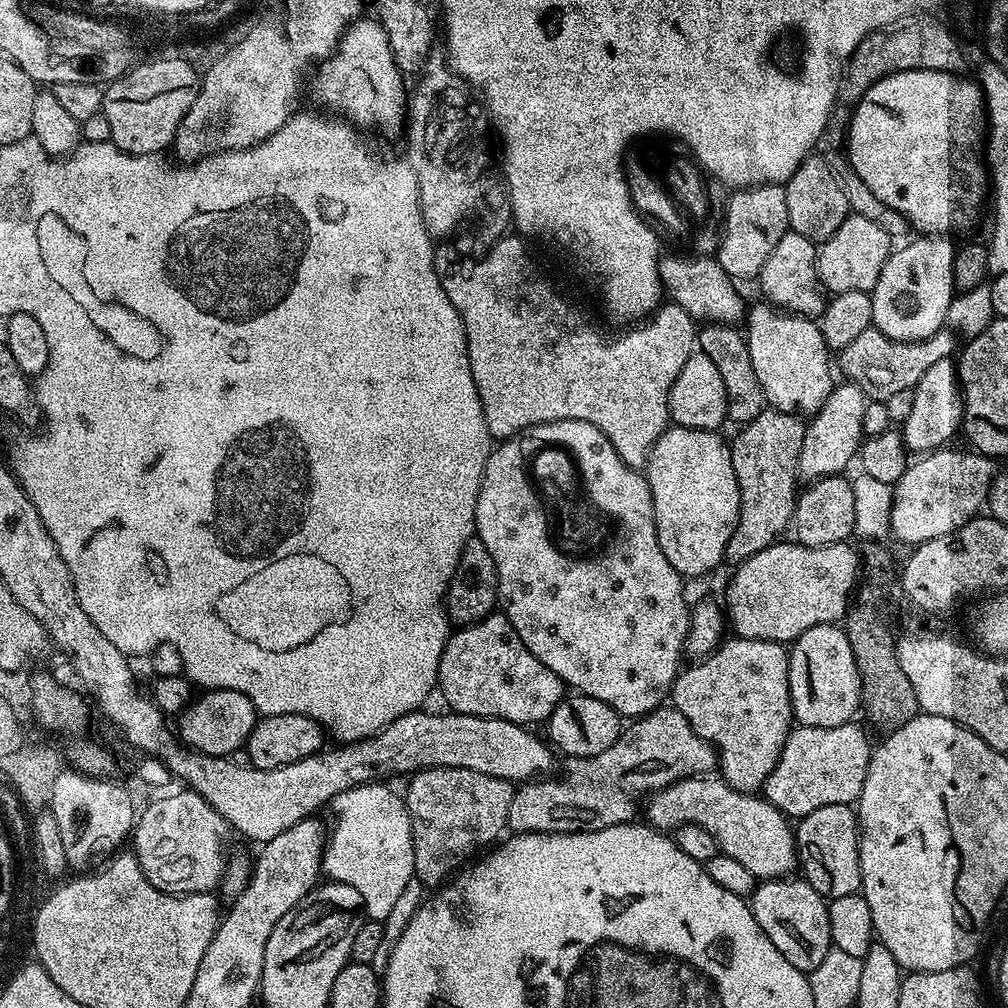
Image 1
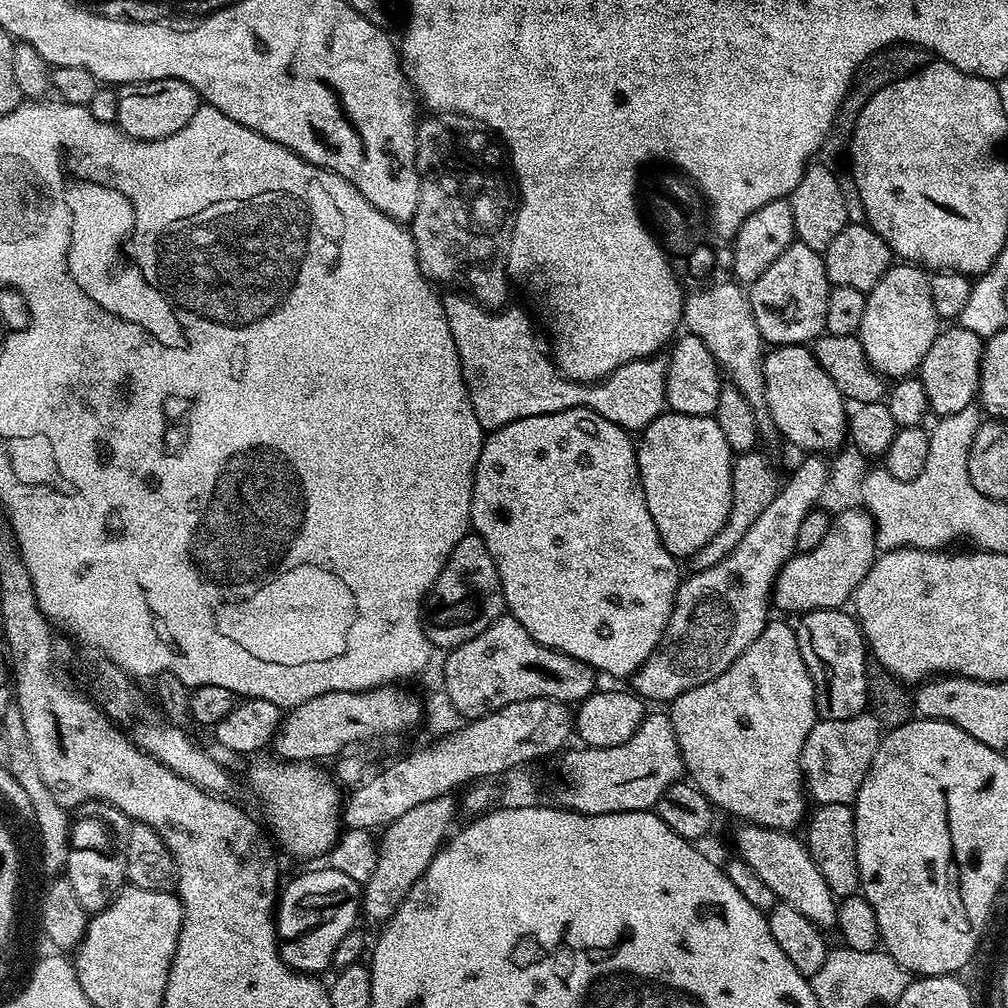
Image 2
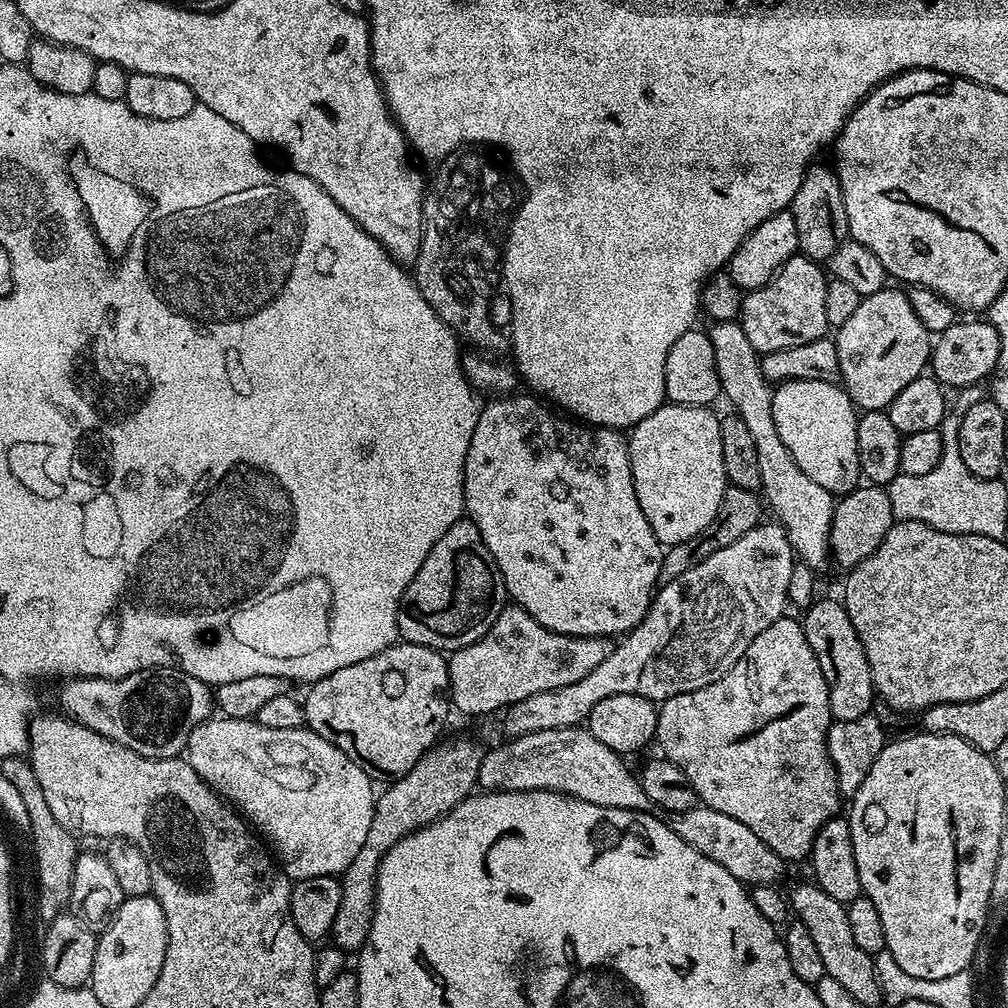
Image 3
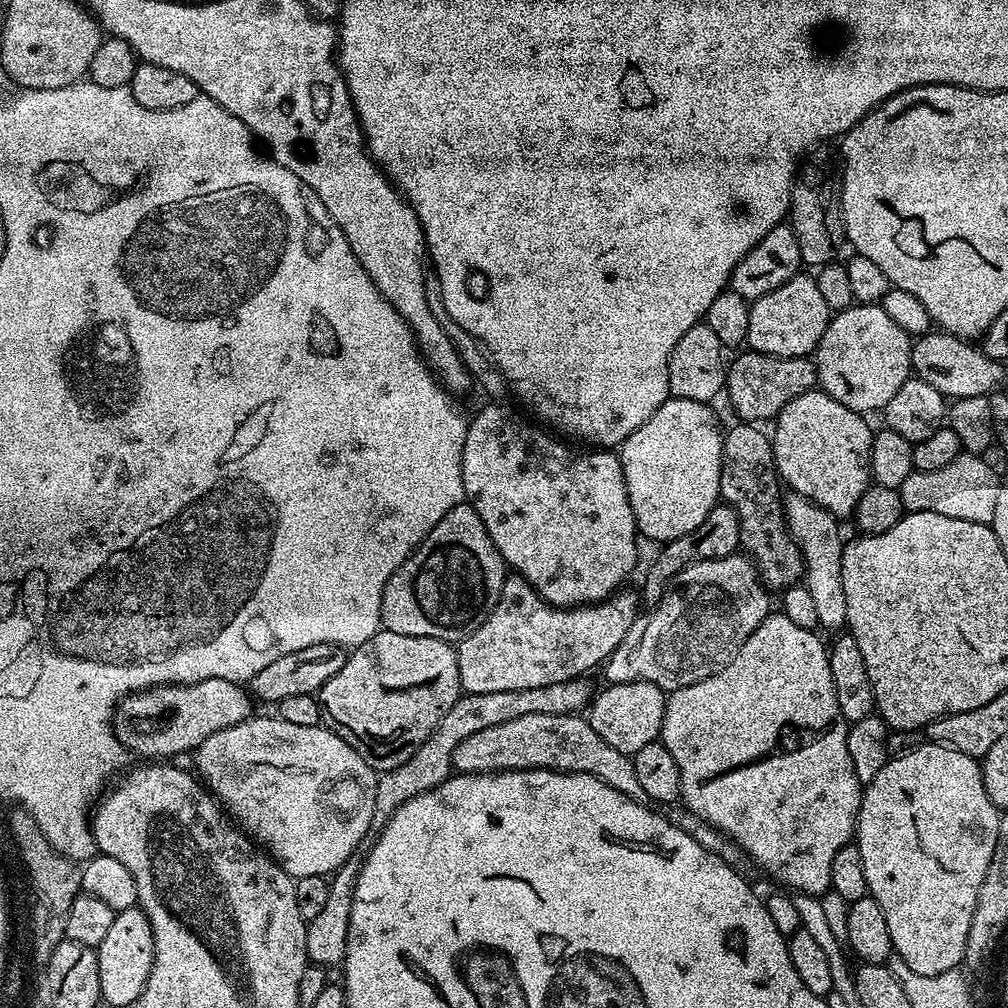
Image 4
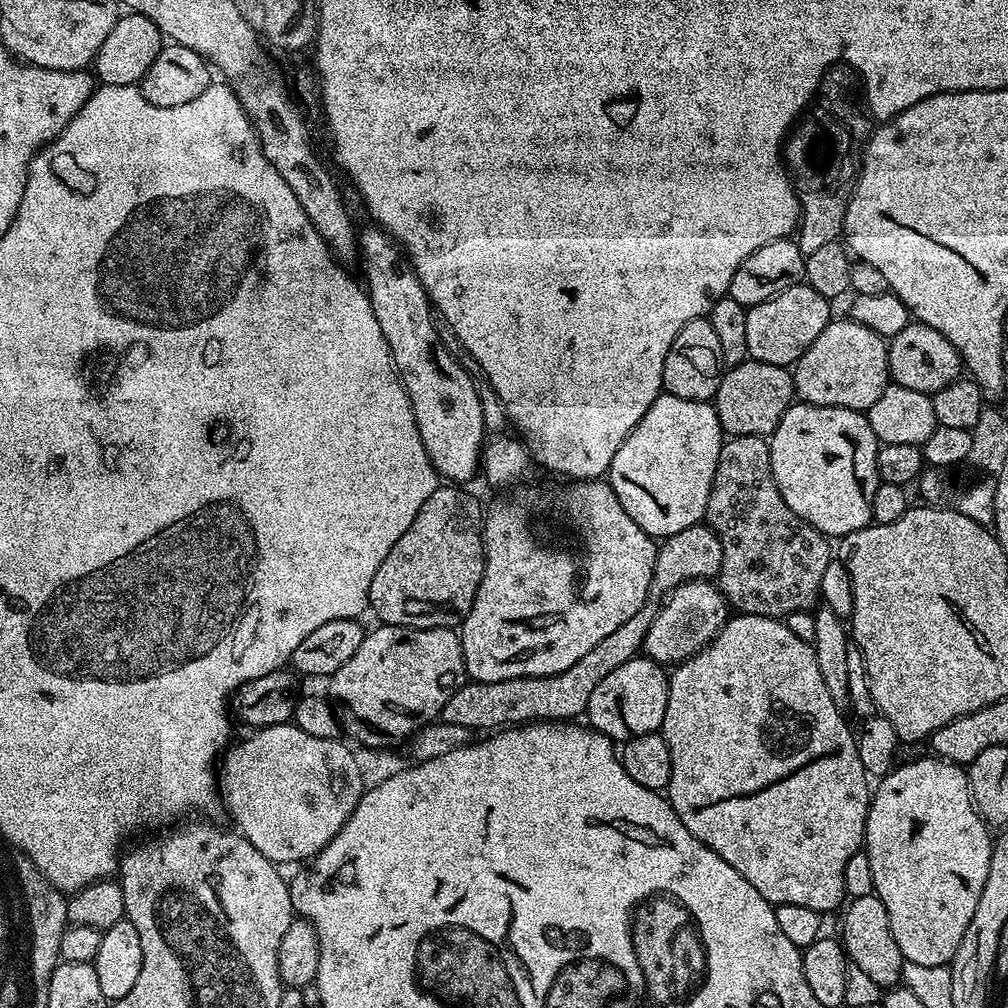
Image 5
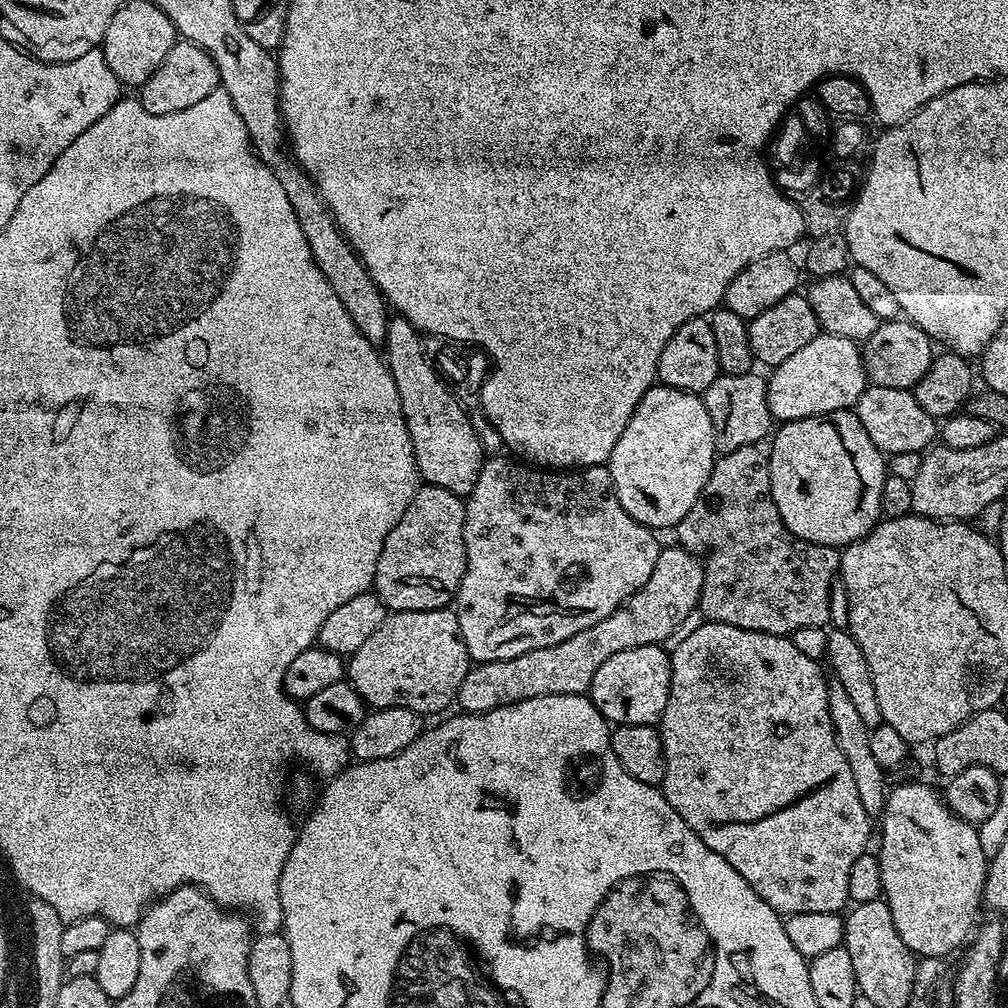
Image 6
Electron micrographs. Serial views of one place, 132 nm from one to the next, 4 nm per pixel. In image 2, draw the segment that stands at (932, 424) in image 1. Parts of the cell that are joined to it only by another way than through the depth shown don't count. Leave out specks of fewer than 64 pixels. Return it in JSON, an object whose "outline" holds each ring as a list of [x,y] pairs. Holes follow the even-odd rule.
{"outline":[[[959,326],[945,327],[937,332],[934,342],[930,342],[930,350],[926,350],[926,358],[922,358],[918,369],[918,378],[922,386],[926,386],[928,407],[937,417],[956,414],[977,399],[984,346],[982,337]]]}

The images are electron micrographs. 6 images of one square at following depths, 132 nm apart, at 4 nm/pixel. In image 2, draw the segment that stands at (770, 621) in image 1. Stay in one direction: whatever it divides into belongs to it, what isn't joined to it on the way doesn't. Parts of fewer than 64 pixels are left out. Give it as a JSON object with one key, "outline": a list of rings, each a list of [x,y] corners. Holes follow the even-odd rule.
{"outline":[[[863,507],[847,509],[831,517],[825,537],[809,552],[797,551],[776,576],[774,604],[784,612],[803,614],[823,608],[844,608],[856,595],[858,582],[866,578],[876,560],[876,526]]]}

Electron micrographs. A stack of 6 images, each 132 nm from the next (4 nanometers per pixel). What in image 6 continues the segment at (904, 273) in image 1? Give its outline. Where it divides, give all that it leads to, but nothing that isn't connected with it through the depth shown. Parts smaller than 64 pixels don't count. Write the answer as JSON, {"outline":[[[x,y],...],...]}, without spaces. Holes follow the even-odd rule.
{"outline":[[[821,331],[814,342],[806,342],[802,350],[790,354],[786,362],[775,365],[771,372],[772,376],[767,377],[768,405],[776,422],[855,409],[858,398],[870,384],[861,345],[826,331]]]}

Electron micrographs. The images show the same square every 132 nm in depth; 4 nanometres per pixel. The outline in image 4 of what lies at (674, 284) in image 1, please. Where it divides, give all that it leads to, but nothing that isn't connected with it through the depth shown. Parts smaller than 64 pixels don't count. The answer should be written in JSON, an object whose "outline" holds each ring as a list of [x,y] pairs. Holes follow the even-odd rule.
{"outline":[[[789,491],[783,497],[782,503],[788,532],[804,559],[802,583],[806,590],[810,590],[810,599],[814,601],[814,611],[818,614],[820,628],[829,628],[832,634],[839,633],[848,623],[846,589],[842,586],[842,550],[846,540],[845,537],[840,537],[841,521],[822,506],[810,502],[810,498],[802,498],[802,494],[794,491]]]}

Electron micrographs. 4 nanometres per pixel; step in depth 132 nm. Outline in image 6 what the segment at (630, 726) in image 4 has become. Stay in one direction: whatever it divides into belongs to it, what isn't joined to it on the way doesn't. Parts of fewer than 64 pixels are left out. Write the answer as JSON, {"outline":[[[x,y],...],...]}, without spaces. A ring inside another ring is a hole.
{"outline":[[[658,644],[634,646],[630,650],[618,650],[611,658],[606,658],[594,674],[590,698],[594,706],[613,725],[650,724],[659,725],[660,716],[666,710],[670,698],[670,678],[672,677],[672,658]]]}

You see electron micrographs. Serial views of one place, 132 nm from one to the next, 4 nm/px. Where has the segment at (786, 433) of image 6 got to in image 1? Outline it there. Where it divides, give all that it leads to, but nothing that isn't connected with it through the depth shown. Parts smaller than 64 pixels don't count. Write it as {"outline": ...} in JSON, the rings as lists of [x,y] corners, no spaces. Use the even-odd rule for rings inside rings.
{"outline":[[[759,302],[747,309],[746,312],[746,339],[748,341],[748,349],[750,350],[750,362],[754,362],[754,371],[758,374],[758,382],[762,382],[762,390],[764,391],[764,399],[773,408],[777,408],[779,412],[794,412],[801,418],[811,417],[813,412],[822,406],[822,402],[826,402],[826,398],[832,393],[834,387],[834,379],[832,380],[832,368],[834,372],[834,364],[828,361],[830,356],[830,350],[826,346],[826,342],[822,338],[822,330],[820,329],[819,323],[815,319],[807,316],[798,316],[792,312],[783,311],[767,302]]]}

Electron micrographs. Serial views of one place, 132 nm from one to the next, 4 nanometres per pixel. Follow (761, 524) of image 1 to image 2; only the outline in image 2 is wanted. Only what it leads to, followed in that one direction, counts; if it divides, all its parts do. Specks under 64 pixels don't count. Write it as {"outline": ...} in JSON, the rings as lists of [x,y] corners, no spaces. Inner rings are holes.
{"outline":[[[760,450],[739,453],[732,461],[730,514],[726,518],[722,530],[718,530],[718,534],[714,534],[714,538],[710,538],[710,542],[706,542],[706,546],[702,546],[702,550],[698,550],[690,557],[691,571],[710,570],[710,566],[718,566],[718,562],[726,559],[736,549],[738,542],[742,542],[742,538],[746,538],[746,530],[750,530],[750,526],[754,526],[754,522],[758,522],[762,510],[766,510],[766,506],[770,506],[770,502],[774,502],[777,491],[776,472],[772,469],[771,462],[760,453]]]}

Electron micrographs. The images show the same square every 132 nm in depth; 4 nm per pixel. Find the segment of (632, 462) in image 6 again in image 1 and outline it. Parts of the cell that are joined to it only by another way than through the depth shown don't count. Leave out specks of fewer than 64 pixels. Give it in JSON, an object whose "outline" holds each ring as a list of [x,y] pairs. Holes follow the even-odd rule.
{"outline":[[[670,426],[658,438],[647,454],[646,475],[652,491],[652,509],[656,519],[658,546],[666,554],[666,562],[674,566],[681,578],[704,576],[715,570],[724,560],[726,542],[734,534],[740,513],[740,487],[732,465],[732,449],[720,437],[719,431],[694,430]]]}

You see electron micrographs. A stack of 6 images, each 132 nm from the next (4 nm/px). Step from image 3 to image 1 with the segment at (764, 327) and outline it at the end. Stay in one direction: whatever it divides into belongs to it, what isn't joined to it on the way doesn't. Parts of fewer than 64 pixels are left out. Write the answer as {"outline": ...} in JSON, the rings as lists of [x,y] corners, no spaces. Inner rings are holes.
{"outline":[[[788,231],[778,238],[778,246],[766,258],[766,266],[762,266],[758,277],[758,285],[764,291],[763,299],[767,303],[786,312],[809,318],[819,317],[826,303],[826,292],[816,273],[817,245],[810,238],[802,238],[802,234]]]}

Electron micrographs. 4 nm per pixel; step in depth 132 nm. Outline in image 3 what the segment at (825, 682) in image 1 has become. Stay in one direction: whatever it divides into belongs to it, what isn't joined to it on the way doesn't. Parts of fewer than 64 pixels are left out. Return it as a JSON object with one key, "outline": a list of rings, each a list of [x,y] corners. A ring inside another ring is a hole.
{"outline":[[[817,599],[803,613],[802,623],[806,642],[810,642],[818,658],[818,666],[822,666],[826,686],[830,690],[833,721],[851,722],[854,718],[869,715],[877,699],[876,688],[872,685],[870,662],[866,662],[866,650],[862,650],[858,630],[854,630],[854,622],[850,622],[850,614],[845,610],[843,603],[839,599]]]}

